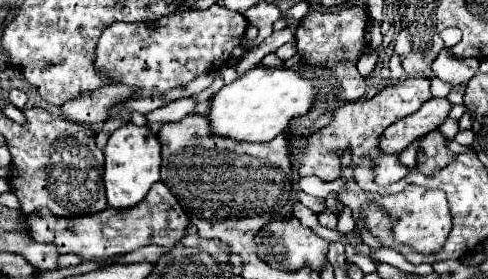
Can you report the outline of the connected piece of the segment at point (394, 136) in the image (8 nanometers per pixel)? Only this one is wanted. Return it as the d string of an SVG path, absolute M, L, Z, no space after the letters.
M431 98L415 114L407 116L405 120L399 120L397 124L389 126L383 132L381 150L385 154L397 154L405 150L419 136L425 136L431 130L437 130L449 116L451 106L453 104L447 98Z

